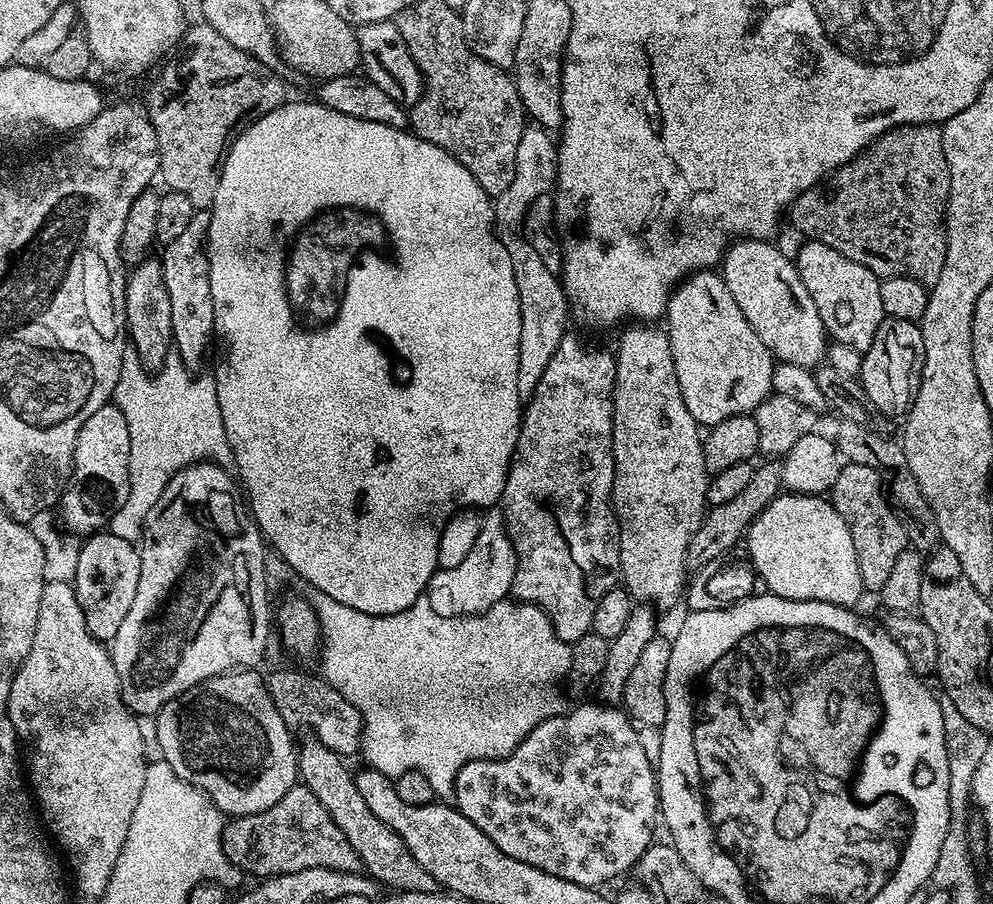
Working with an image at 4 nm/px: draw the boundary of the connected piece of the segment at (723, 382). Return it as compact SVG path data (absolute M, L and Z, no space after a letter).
M705 270L694 272L691 276L681 280L676 285L676 291L672 293L672 297L668 299L667 320L666 331L670 338L670 350L674 358L674 370L678 374L678 386L682 390L682 398L686 402L686 410L690 410L690 414L695 418L697 425L711 426L722 422L728 416L742 416L755 413L756 407L773 391L776 364L774 363L772 352L764 345L762 338L758 338L758 334L754 334L750 322L746 322L746 314L742 314L738 302L734 302L734 294L730 294L730 286L726 286L723 275L717 274L712 270Z

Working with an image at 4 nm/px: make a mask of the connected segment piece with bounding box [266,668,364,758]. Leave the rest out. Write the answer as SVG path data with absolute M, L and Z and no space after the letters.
M284 668L271 677L267 677L268 693L289 729L313 728L315 739L327 745L342 758L354 753L360 747L364 734L364 717L359 710L334 686L330 686L323 675L311 676L308 672L295 672L292 668Z

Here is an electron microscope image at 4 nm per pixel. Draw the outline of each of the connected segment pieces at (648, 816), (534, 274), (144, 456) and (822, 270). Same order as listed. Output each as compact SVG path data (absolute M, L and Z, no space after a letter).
M595 703L543 720L503 760L466 762L458 770L454 789L455 807L498 850L587 888L596 888L604 879L612 880L643 861L646 849L653 847L652 831L656 824L658 828L660 810L658 772L642 750L637 725L619 707Z
M532 122L525 127L522 142L518 142L518 158L514 182L510 182L502 195L494 200L494 227L498 239L506 246L506 254L510 254L510 266L514 266L514 282L518 286L520 313L522 314L522 338L518 342L518 394L521 401L532 399L538 386L538 378L549 364L550 358L558 350L562 338L569 331L568 312L570 305L564 293L561 277L555 272L546 270L546 262L526 242L524 237L524 217L529 213L530 205L539 196L553 191L556 182L556 149L549 129Z
M125 359L124 369L116 383L114 403L122 410L126 418L126 430L130 430L130 494L126 502L114 513L110 521L110 530L120 538L135 541L145 527L150 510L158 502L164 488L174 474L178 474L188 464L211 462L221 466L232 464L232 447L226 438L226 426L222 426L222 410L218 406L218 394L215 387L203 388L188 377L188 372L180 364L165 363L159 372L149 375L140 367L139 360Z
M821 240L805 242L794 263L806 290L810 290L810 298L814 298L814 306L818 306L818 314L822 314L824 329L828 331L829 337L835 343L850 346L861 354L867 352L874 342L874 334L878 334L878 326L886 319L882 310L881 277L866 266L846 258L846 254L842 254L837 248L826 246Z

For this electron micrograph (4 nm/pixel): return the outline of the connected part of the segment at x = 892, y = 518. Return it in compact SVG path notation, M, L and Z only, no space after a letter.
M845 463L837 472L836 481L832 483L830 503L838 510L850 530L858 558L858 574L862 574L865 589L872 594L879 593L898 554L906 550L902 522L886 495L886 484L881 473L865 464Z

